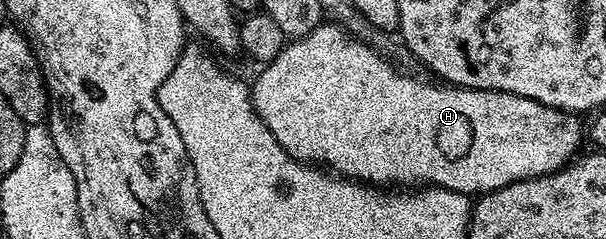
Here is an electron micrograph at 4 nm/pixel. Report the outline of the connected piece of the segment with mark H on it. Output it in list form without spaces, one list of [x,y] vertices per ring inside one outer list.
[[[323,22],[313,29],[307,36],[292,39],[284,46],[275,60],[264,63],[259,68],[259,77],[249,84],[249,99],[255,112],[265,122],[265,126],[277,138],[279,145],[285,149],[294,160],[311,161],[340,177],[368,186],[434,186],[448,188],[454,192],[464,194],[482,194],[492,192],[498,188],[509,186],[513,182],[528,180],[534,176],[544,176],[564,168],[571,163],[573,157],[580,151],[579,143],[585,140],[585,128],[579,125],[578,115],[564,112],[557,108],[550,108],[539,104],[529,98],[521,98],[517,94],[508,92],[487,92],[484,88],[460,88],[458,86],[440,86],[435,84],[422,84],[403,72],[398,72],[390,64],[388,57],[370,44],[352,38],[347,29],[335,22]]]

